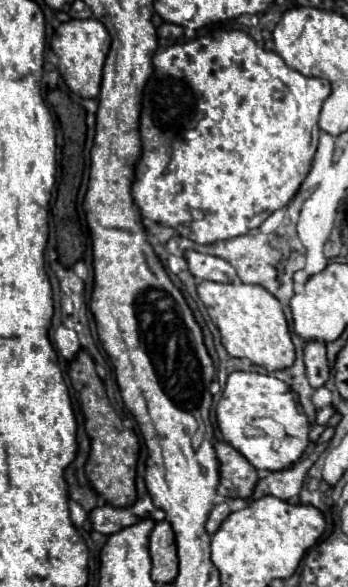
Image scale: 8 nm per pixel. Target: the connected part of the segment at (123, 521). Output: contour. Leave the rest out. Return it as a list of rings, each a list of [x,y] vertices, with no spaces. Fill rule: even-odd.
[[[104,505],[104,507],[94,507],[90,511],[90,521],[96,531],[100,531],[104,535],[112,535],[112,533],[140,521],[140,517],[132,515],[128,509]]]

